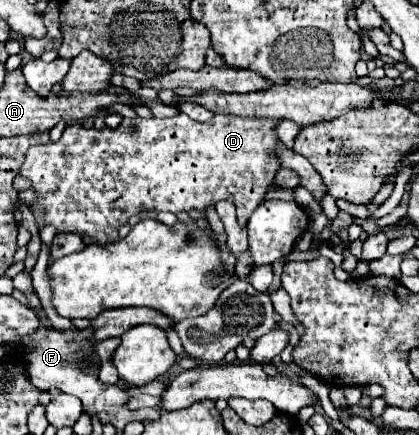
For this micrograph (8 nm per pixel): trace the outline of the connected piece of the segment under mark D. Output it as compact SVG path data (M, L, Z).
M180 113L172 119L156 119L156 117L152 117L152 119L140 119L140 117L126 119L124 117L120 127L114 129L114 131L108 129L108 127L98 131L94 127L84 129L82 125L70 125L70 127L64 129L60 141L46 143L46 145L34 145L32 149L28 149L26 159L20 167L20 175L26 177L32 183L30 189L36 193L36 201L30 205L30 209L32 209L32 215L36 217L38 229L42 229L44 225L52 225L52 227L56 227L56 233L76 233L82 239L92 237L96 241L96 245L108 245L108 243L116 241L120 225L124 225L132 215L138 215L142 211L156 211L156 213L160 213L160 211L170 211L170 213L198 211L198 213L206 213L206 209L210 205L216 205L218 201L232 201L236 205L238 225L246 227L250 215L264 201L266 191L272 187L274 171L280 169L280 165L276 165L276 155L274 155L274 149L276 149L276 143L278 143L278 137L274 133L274 125L276 125L276 119L242 119L242 117L232 117L232 115L214 115L206 123L196 123L184 113Z

